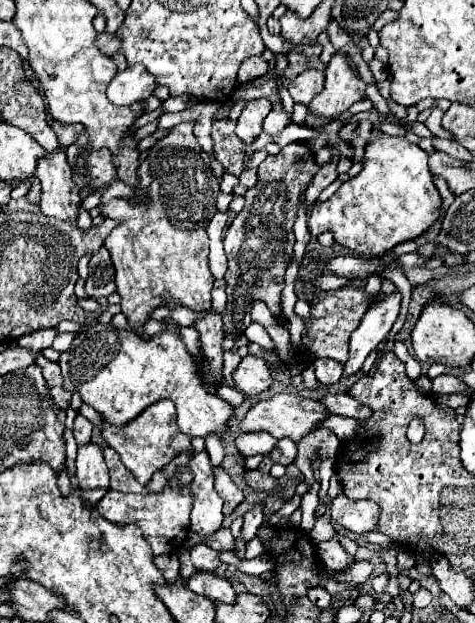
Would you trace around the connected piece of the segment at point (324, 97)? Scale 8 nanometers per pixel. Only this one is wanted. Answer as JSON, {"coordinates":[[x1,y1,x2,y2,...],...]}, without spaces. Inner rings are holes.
{"coordinates":[[337,51,325,69,325,89,313,97,309,109,329,121,347,111,349,105,365,95,365,81,349,65,349,55]]}

